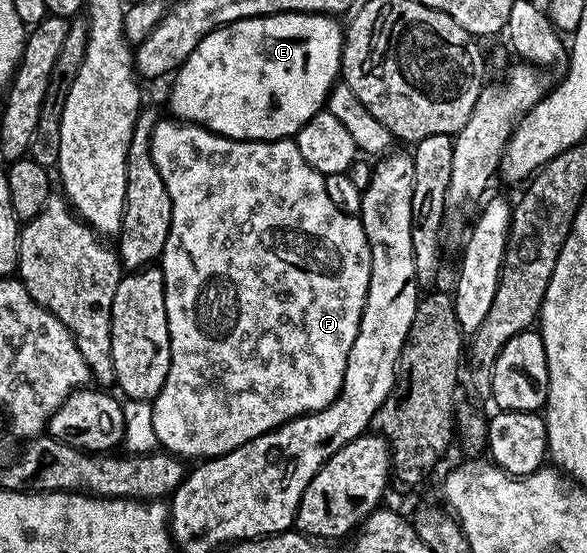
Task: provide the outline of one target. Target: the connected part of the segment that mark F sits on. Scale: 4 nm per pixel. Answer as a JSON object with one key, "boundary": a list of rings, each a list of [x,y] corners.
{"boundary":[[[158,120],[149,140],[151,159],[155,159],[159,175],[163,175],[167,195],[171,195],[171,227],[159,258],[165,280],[171,363],[159,395],[152,400],[153,436],[164,452],[182,459],[208,459],[235,451],[235,447],[243,447],[243,443],[271,432],[291,419],[319,411],[341,394],[347,371],[347,355],[351,355],[367,299],[371,255],[360,220],[354,214],[339,211],[339,207],[331,203],[325,190],[324,176],[317,173],[315,167],[303,159],[303,155],[299,155],[296,140],[236,141],[233,137],[221,137],[201,125],[168,120]]]}

